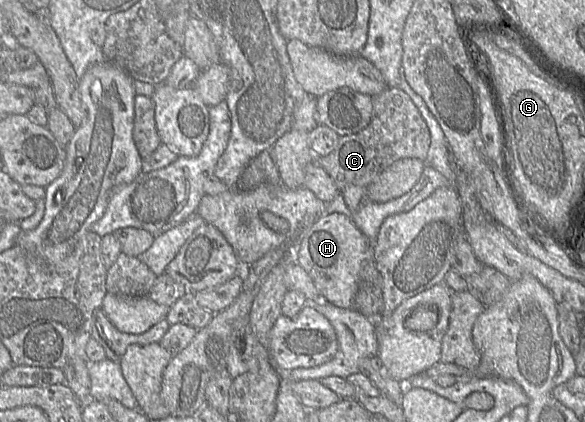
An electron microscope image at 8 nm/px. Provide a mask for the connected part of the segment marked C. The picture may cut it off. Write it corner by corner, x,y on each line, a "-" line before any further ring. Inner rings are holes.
387,87
380,94
372,97
372,118
367,127
355,134
340,136
335,149
324,157
316,157
318,164
332,178
341,192
350,184
366,187
380,172
393,162
402,158
417,158
426,160
431,136
426,122
410,97
399,88

